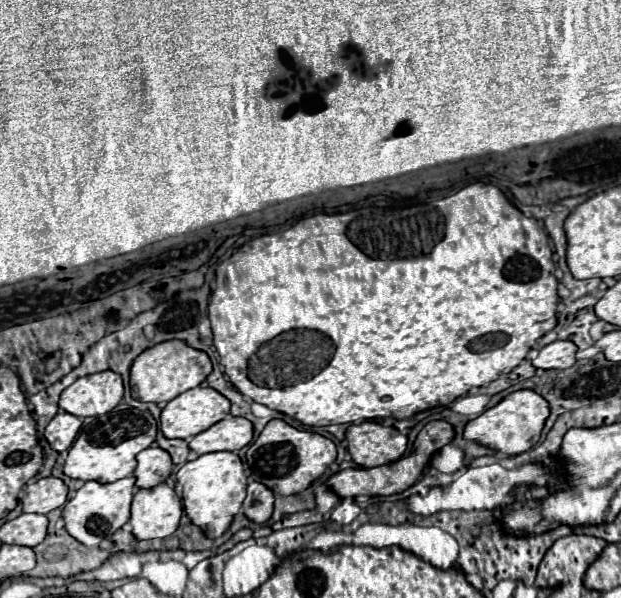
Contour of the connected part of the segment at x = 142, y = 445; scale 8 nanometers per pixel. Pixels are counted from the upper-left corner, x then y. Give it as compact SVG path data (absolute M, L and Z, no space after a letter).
M121 402L109 414L83 420L81 432L73 442L73 446L69 448L69 456L65 460L63 470L69 478L97 480L101 484L121 480L133 474L137 464L135 456L155 442L155 434L157 434L157 426L149 412L141 412Z

